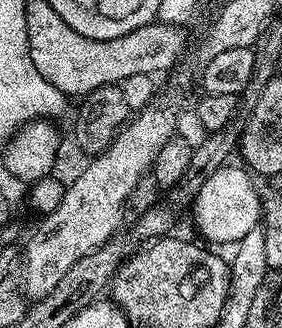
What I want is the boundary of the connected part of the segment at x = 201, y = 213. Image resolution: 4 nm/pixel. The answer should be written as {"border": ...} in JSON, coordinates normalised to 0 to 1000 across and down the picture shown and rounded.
{"border":[[[830,497],[805,500],[734,546],[684,613],[681,652],[691,692],[738,732],[816,753],[865,729],[879,704],[918,695],[926,616],[897,549],[904,543],[869,512],[840,515]]]}

